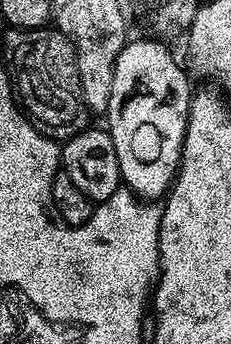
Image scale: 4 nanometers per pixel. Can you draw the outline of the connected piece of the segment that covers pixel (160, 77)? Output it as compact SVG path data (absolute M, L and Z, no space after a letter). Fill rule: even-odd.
M155 37L132 38L121 49L113 73L113 93L109 93L109 105L105 112L106 130L111 133L113 149L117 149L119 174L126 190L140 197L159 201L170 191L179 169L183 153L183 138L187 132L187 115L191 112L193 86L187 80L188 72L171 56L166 42Z

